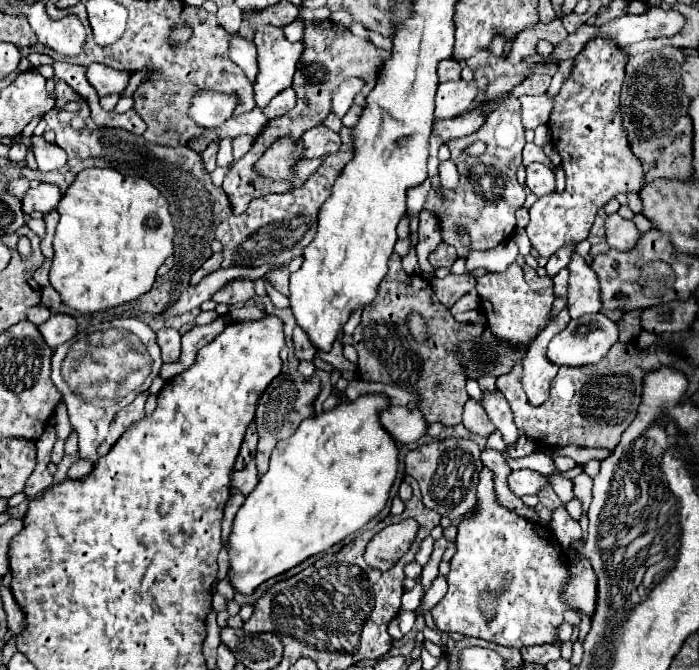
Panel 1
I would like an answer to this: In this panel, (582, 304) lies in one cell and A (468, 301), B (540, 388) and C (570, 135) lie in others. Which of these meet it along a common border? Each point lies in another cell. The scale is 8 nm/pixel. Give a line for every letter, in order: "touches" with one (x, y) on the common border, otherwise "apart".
A: apart
B: touches (569, 312)
C: touches (570, 259)

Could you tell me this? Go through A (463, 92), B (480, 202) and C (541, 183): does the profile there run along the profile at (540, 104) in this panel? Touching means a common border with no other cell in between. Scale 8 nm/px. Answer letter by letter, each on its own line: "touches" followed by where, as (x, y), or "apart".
A: apart
B: touches (521, 114)
C: apart

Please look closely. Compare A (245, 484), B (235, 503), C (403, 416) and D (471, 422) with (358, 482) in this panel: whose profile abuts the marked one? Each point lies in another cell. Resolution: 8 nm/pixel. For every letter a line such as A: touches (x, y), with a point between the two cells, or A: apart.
A: touches (254, 486)
B: touches (234, 521)
C: touches (384, 426)
D: apart

